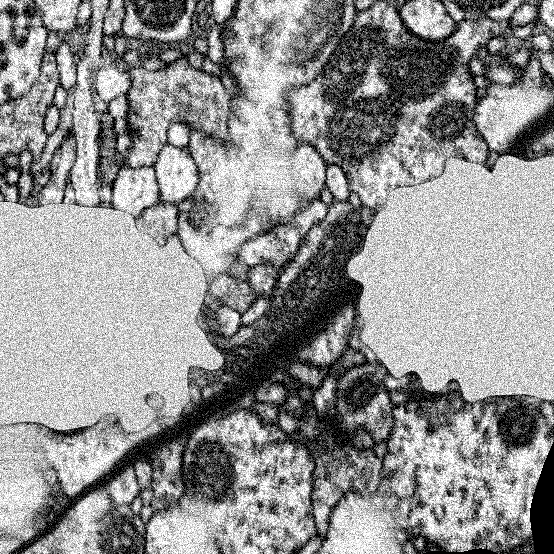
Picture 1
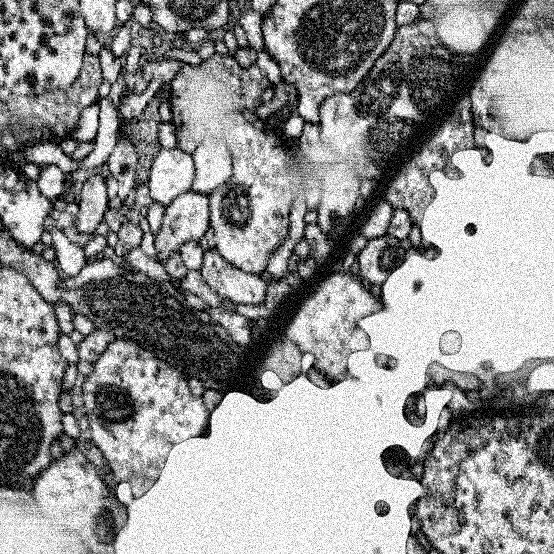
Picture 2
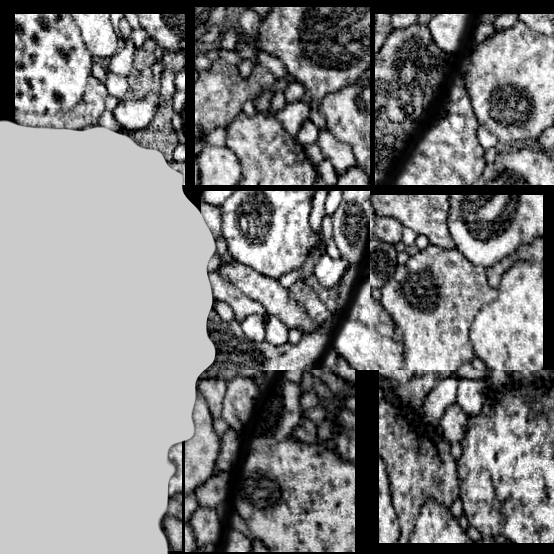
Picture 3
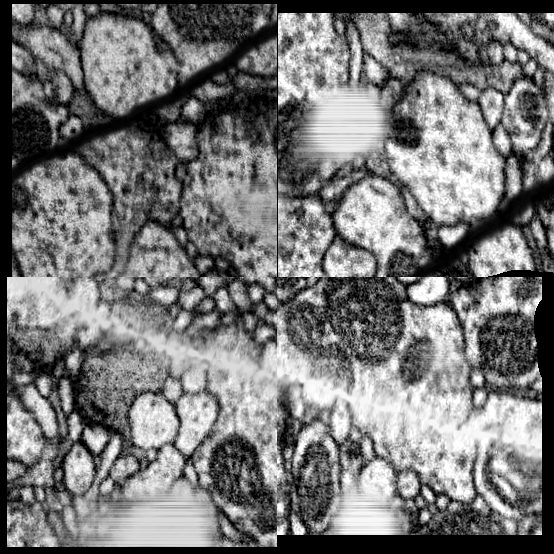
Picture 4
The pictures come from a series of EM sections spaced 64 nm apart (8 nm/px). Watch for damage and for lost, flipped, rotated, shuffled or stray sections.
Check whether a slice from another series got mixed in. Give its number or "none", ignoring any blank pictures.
none

